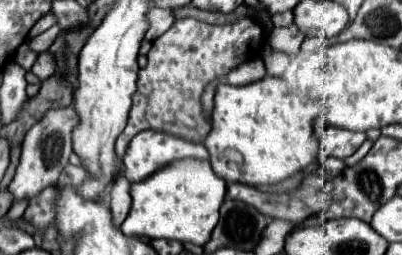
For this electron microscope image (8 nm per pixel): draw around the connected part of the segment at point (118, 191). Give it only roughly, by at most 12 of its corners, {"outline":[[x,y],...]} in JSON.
{"outline":[[121,175],[111,191],[113,225],[129,215],[131,183]]}

